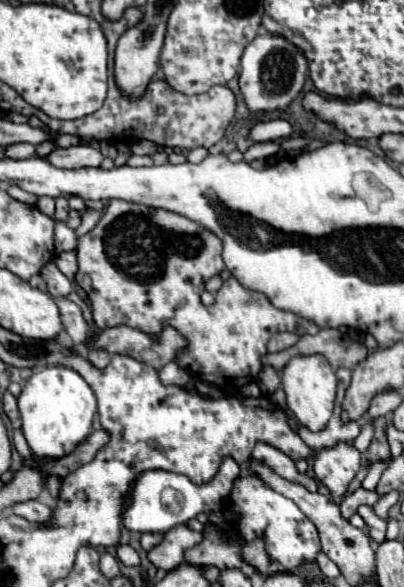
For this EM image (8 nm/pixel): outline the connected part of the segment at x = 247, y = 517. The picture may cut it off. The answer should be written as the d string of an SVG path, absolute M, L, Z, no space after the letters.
M237 478L229 500L235 502L233 511L236 513L235 530L239 530L239 534L243 534L247 542L255 538L263 538L271 560L279 562L287 570L295 570L295 568L315 570L317 566L315 556L321 550L319 534L313 522L295 506L293 500L271 490L269 486L263 486L263 482L257 482L253 478Z

